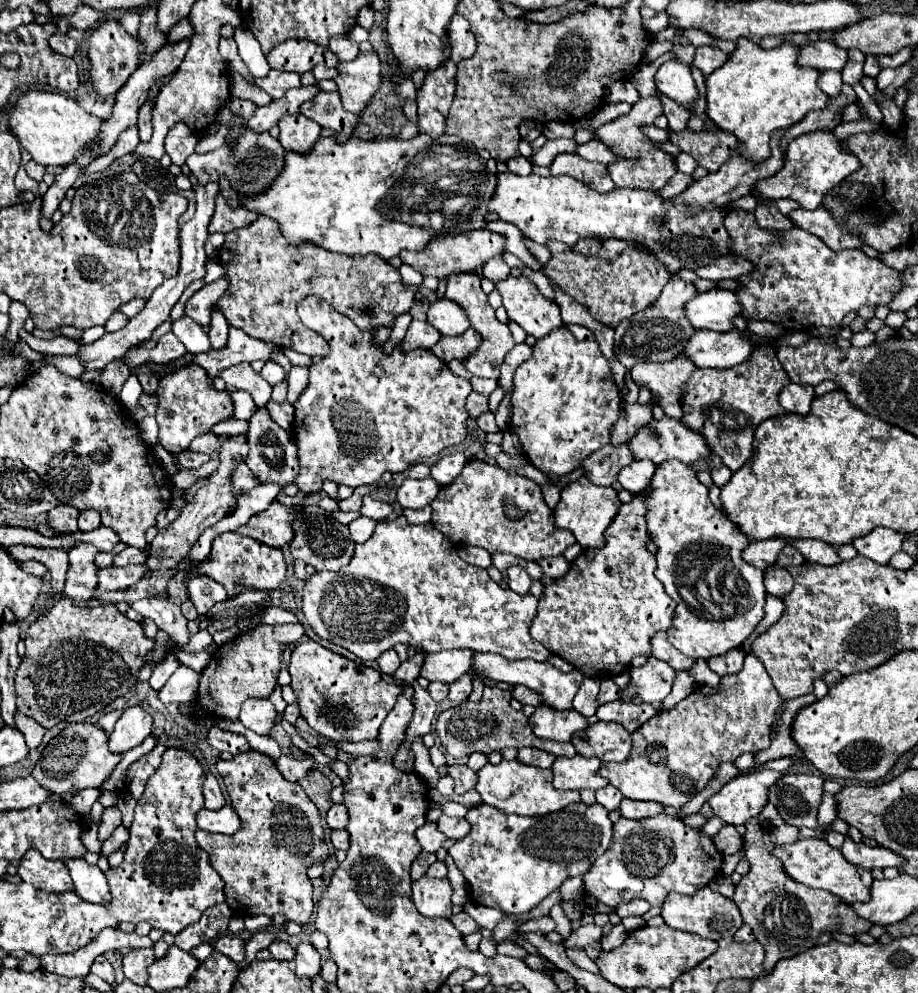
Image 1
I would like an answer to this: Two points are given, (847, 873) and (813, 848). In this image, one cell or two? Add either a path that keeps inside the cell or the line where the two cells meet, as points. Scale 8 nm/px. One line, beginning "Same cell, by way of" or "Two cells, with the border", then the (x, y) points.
Same cell, by way of (829, 859)

